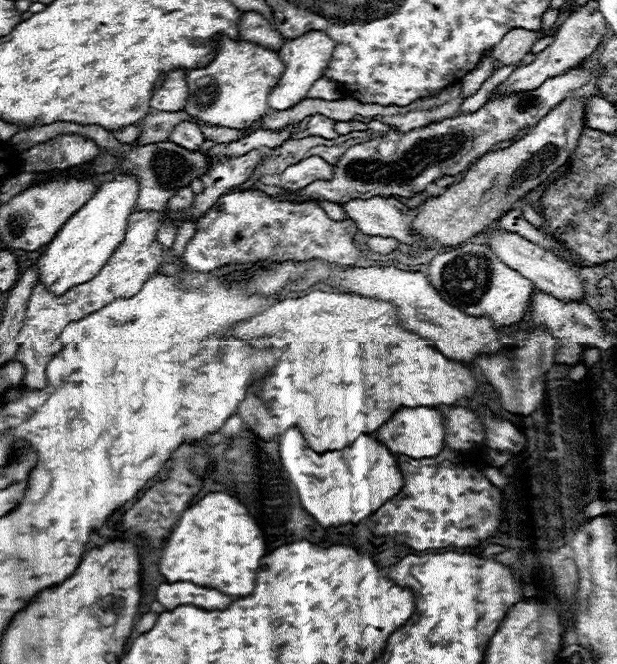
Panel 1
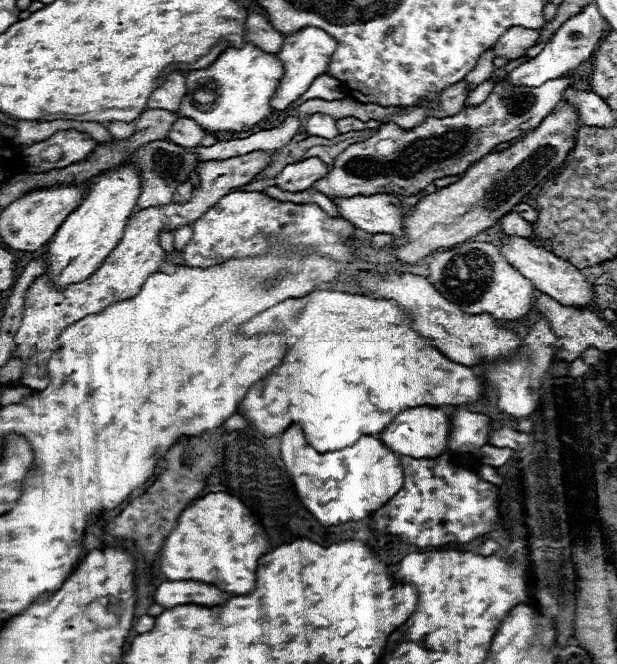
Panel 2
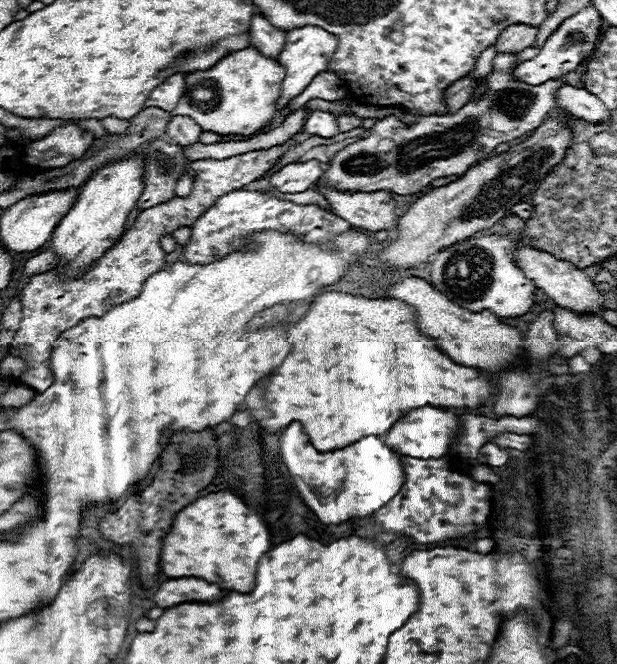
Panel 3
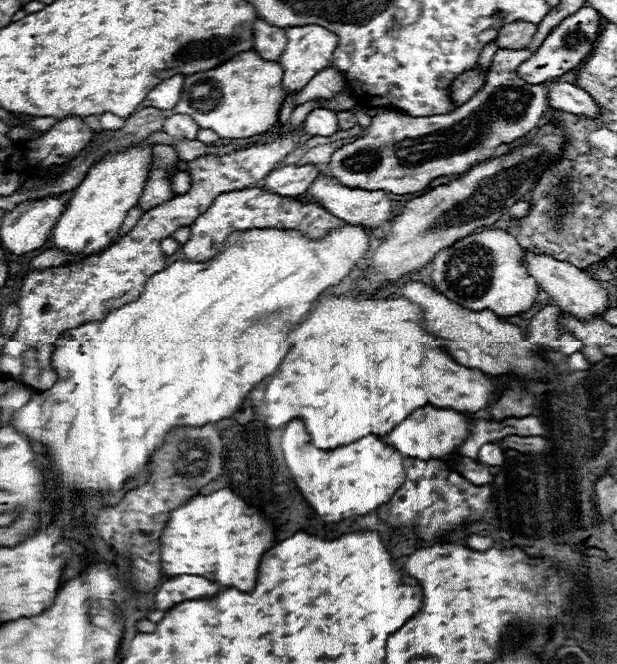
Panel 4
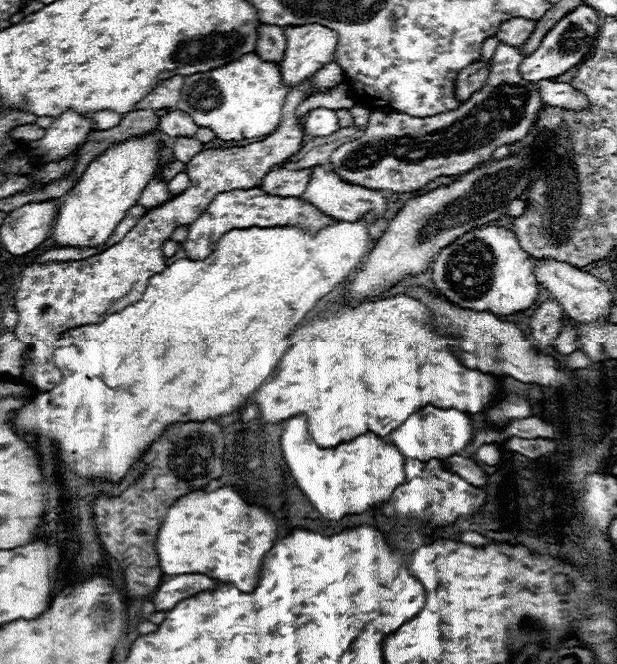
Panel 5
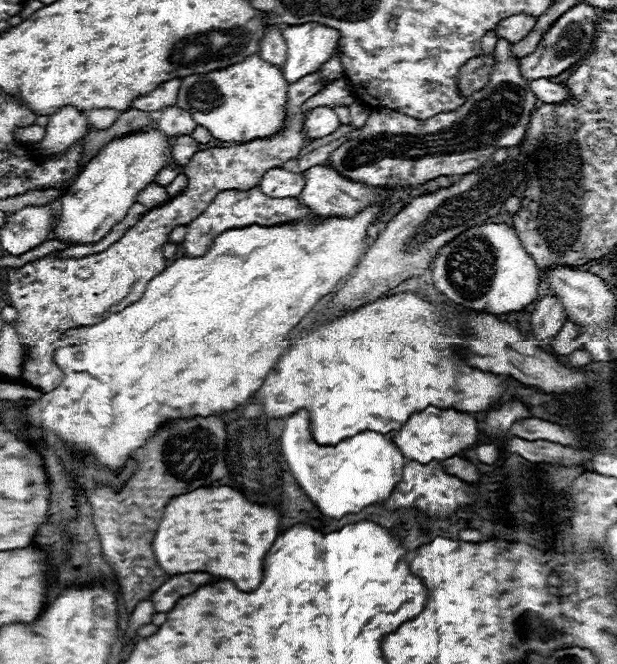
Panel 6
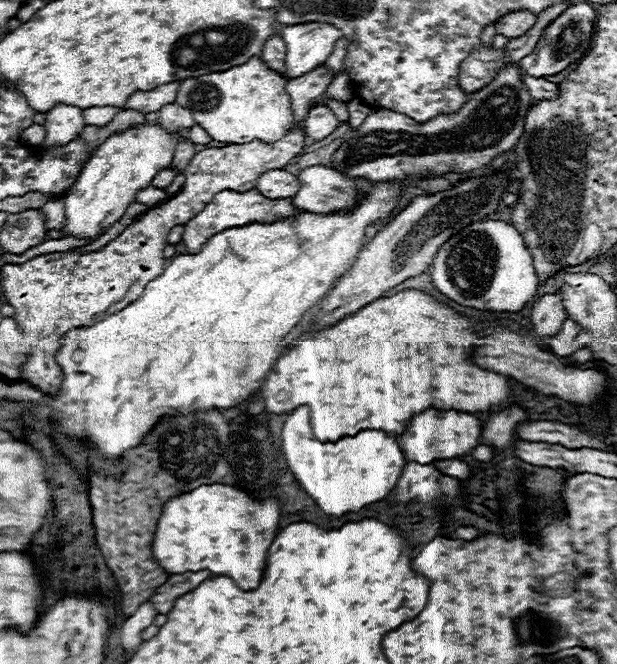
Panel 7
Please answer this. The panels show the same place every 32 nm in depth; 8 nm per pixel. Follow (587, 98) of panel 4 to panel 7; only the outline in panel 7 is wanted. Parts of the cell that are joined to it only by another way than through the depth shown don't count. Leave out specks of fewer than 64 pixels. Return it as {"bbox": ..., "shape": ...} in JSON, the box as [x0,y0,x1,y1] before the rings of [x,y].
{"bbox":[522,74,558,100],"shape":[[[522,74],[522,80],[526,82],[532,98],[536,98],[536,100],[550,100],[550,98],[558,96],[558,84],[552,84],[546,78],[530,78],[530,76]]]}

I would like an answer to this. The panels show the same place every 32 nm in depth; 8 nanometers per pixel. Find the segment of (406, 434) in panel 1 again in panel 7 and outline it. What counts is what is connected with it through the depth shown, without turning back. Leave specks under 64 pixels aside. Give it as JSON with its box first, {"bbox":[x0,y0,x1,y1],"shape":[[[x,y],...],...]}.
{"bbox":[396,408,480,464],"shape":[[[428,408],[420,414],[414,414],[410,420],[410,426],[404,434],[396,436],[398,446],[402,448],[406,460],[414,460],[418,464],[430,464],[434,460],[446,460],[464,456],[470,450],[474,450],[480,442],[480,420],[472,414],[458,412],[458,410],[436,410]]]}

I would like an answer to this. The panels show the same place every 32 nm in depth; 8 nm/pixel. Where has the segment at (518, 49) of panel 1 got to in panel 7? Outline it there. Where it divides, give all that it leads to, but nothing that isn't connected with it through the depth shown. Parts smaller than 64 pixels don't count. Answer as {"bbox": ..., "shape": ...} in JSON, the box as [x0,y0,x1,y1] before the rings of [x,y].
{"bbox":[496,10,536,38],"shape":[[[520,10],[520,12],[514,12],[514,14],[508,14],[506,18],[500,18],[496,22],[496,32],[506,36],[506,38],[518,38],[522,34],[526,34],[536,22],[536,16],[526,12],[526,10]]]}

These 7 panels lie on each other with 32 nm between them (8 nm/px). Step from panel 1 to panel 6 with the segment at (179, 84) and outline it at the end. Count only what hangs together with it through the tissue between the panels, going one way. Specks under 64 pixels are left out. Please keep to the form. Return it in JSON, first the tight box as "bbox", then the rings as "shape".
{"bbox":[132,78,182,110],"shape":[[[172,78],[168,82],[162,82],[156,90],[152,90],[150,94],[138,98],[132,102],[132,106],[136,110],[162,110],[166,106],[174,106],[178,100],[178,90],[180,90],[182,78]]]}

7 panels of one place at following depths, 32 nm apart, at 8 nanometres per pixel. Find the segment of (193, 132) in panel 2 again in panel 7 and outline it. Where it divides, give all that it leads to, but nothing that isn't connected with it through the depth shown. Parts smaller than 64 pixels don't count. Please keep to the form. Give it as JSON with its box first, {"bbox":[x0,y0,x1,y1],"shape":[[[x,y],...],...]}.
{"bbox":[158,104,196,132],"shape":[[[170,104],[170,106],[164,106],[160,110],[160,118],[158,118],[158,124],[168,130],[168,132],[184,132],[184,130],[190,130],[192,126],[196,126],[190,110],[178,106],[178,104]]]}

